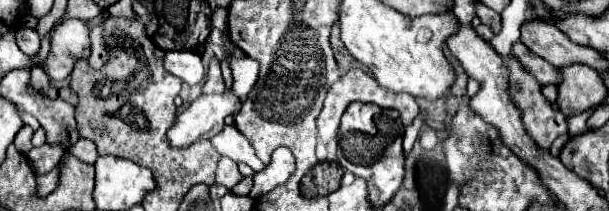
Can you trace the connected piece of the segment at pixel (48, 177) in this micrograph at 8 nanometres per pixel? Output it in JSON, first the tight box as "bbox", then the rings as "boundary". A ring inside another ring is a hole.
{"bbox":[38,163,62,195],"boundary":[[[58,163],[52,171],[48,171],[44,175],[38,175],[38,193],[40,195],[48,195],[50,191],[54,191],[58,187],[58,183],[60,183],[60,165],[62,163]]]}

